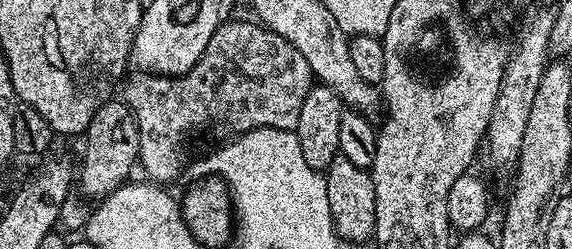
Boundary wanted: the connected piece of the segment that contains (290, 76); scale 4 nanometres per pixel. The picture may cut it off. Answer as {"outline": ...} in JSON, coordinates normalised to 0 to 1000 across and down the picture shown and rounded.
{"outline":[[[451,84],[390,88],[372,129],[372,161],[358,193],[351,241],[316,305],[304,313],[294,297],[252,297],[236,289],[220,317],[213,349],[213,390],[233,450],[243,518],[241,663],[259,719],[271,739],[299,739],[320,683],[320,566],[339,522],[355,522],[362,502],[392,506],[404,530],[448,522],[449,514],[491,514],[516,522],[519,466],[526,466],[526,418],[544,365],[547,301],[533,225],[491,145]]]}

